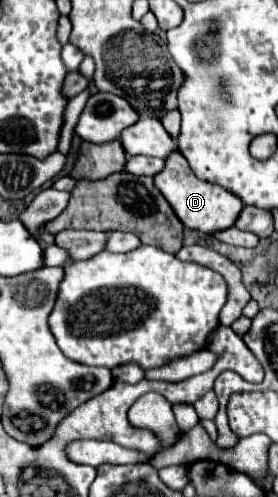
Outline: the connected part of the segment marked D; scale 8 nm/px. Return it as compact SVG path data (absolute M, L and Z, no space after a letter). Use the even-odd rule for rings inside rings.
M180 151L172 153L172 157L166 159L164 169L154 177L154 185L160 189L164 199L172 205L172 209L174 209L176 217L182 221L182 225L188 229L202 231L202 233L214 233L214 231L222 231L222 229L232 227L240 209L244 207L240 197L236 197L234 193L228 193L228 189L200 181L192 173L186 157Z

